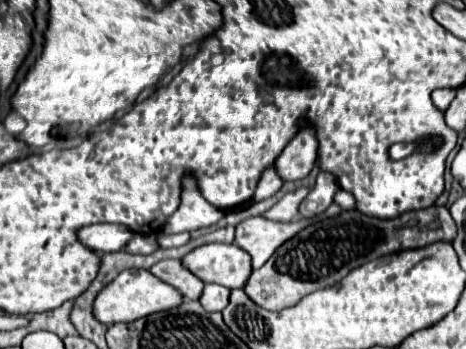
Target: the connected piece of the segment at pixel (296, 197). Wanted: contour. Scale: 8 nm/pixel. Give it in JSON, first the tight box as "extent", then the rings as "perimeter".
{"extent":[264,186,310,222],"perimeter":[[[302,186],[302,188],[294,190],[294,192],[290,192],[290,194],[286,194],[276,206],[272,206],[264,214],[264,218],[278,220],[278,222],[288,222],[288,220],[292,220],[292,216],[298,218],[298,206],[308,196],[308,192],[310,192],[310,188],[308,186]]]}

